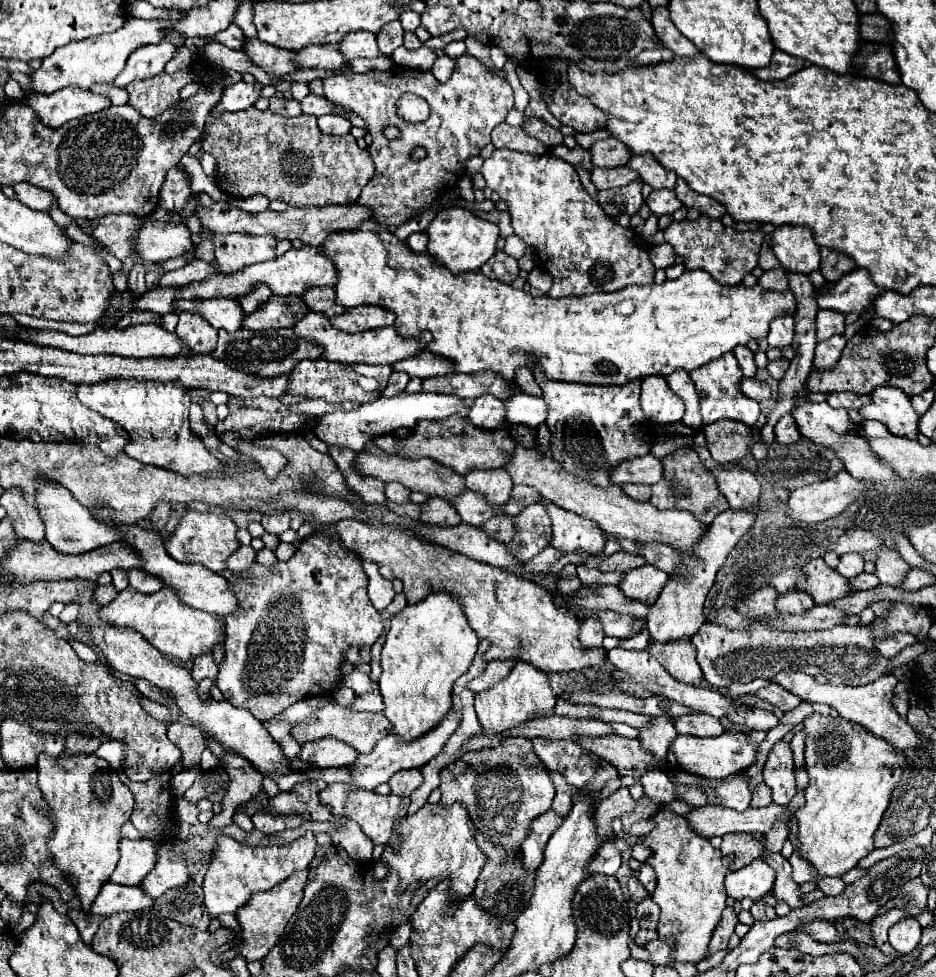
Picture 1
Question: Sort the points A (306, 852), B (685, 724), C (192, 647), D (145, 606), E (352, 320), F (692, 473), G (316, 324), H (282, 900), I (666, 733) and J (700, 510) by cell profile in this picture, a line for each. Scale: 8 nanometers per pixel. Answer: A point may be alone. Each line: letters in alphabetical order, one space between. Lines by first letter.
A
B
C D
E
F J
G
H
I

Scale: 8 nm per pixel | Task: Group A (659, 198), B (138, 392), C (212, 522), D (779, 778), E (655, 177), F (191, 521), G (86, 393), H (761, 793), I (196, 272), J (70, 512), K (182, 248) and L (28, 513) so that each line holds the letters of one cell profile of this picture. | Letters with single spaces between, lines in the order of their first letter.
A
B G
C F
D
E
H
I
J
K
L

